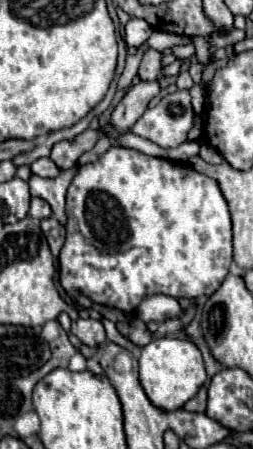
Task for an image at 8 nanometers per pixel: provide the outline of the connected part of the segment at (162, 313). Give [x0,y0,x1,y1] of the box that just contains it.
[137,294,183,322]

